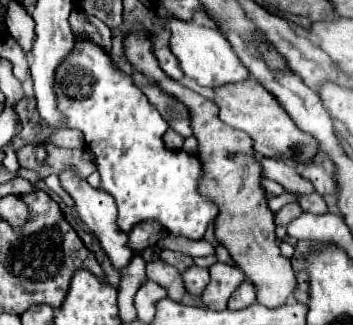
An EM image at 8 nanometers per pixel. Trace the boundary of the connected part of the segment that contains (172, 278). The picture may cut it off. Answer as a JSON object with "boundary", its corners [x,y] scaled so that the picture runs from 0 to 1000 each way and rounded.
{"boundary":[[[445,794],[445,800],[422,806],[411,825],[416,825],[416,855],[422,862],[433,862],[433,868],[445,868],[445,874],[456,874],[479,892],[484,923],[496,923],[496,929],[513,923],[513,911],[524,898],[524,880],[513,868],[513,837],[496,818]]]}

